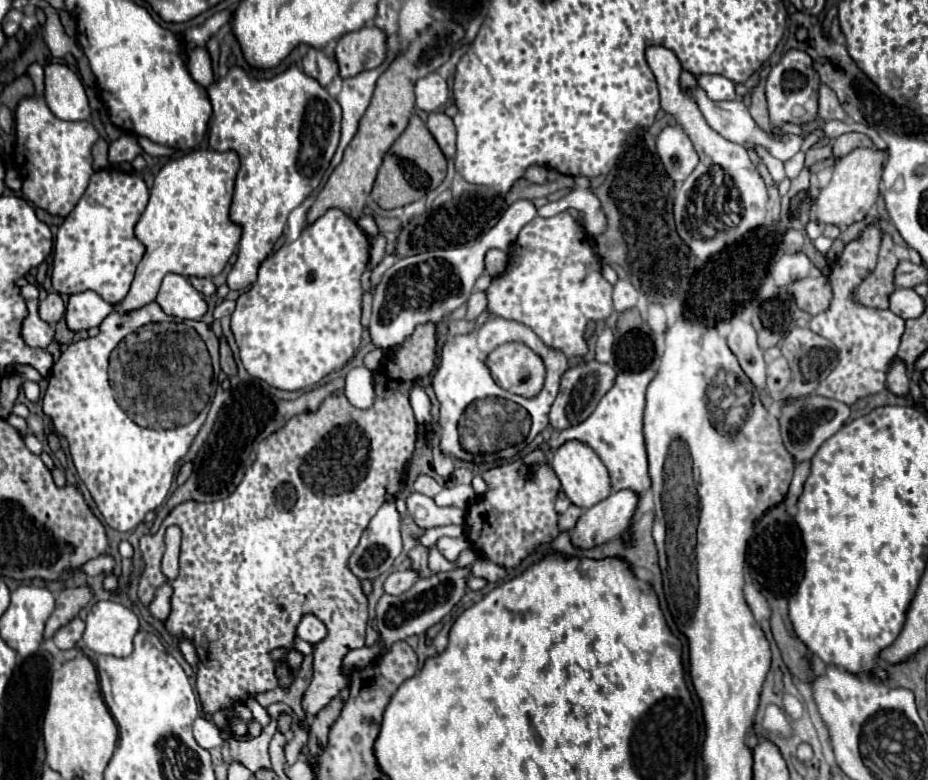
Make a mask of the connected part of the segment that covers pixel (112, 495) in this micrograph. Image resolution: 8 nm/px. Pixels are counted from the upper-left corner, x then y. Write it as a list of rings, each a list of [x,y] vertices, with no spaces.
[[[156,302],[138,310],[120,314],[112,312],[100,324],[96,338],[70,344],[48,376],[48,390],[42,398],[42,410],[54,428],[68,440],[70,456],[78,476],[92,494],[106,524],[118,532],[134,530],[150,510],[156,510],[168,496],[176,478],[176,464],[188,452],[194,436],[207,418],[204,409],[192,422],[170,429],[150,430],[134,424],[122,408],[118,408],[110,392],[108,368],[110,352],[134,328],[154,322],[181,322],[166,315]]]

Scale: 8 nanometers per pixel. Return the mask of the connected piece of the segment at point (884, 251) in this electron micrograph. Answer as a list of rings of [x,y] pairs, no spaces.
[[[884,234],[878,266],[874,272],[870,272],[852,292],[854,300],[866,308],[874,310],[886,310],[888,308],[888,296],[894,292],[894,268],[896,268],[896,254],[894,254],[894,242],[890,234]]]

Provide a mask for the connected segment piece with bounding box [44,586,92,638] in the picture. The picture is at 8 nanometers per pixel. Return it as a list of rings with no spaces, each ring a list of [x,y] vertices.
[[[66,588],[60,592],[60,596],[56,598],[56,608],[52,612],[52,616],[46,622],[46,632],[44,638],[54,636],[54,632],[62,626],[68,624],[74,616],[78,616],[78,612],[90,602],[92,594],[90,588]]]

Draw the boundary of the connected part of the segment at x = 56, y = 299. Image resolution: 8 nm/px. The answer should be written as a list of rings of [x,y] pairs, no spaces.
[[[58,292],[48,294],[46,300],[40,302],[40,316],[48,324],[56,324],[64,316],[64,310],[66,310],[66,306],[64,306],[64,302],[62,302],[62,298],[60,298]]]

